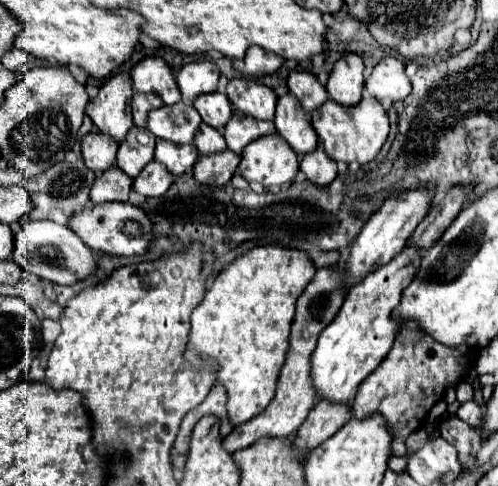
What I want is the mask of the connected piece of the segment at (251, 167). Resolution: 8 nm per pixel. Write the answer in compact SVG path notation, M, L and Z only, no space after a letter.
M268 135L248 143L238 173L252 185L262 183L270 187L292 183L298 173L298 157L280 135Z

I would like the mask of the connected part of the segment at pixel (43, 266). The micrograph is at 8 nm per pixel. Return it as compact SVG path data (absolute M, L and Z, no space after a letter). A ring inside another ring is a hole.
M24 221L22 231L16 233L12 259L24 271L34 273L40 279L48 279L56 285L72 285L92 277L98 271L98 261L94 259L92 249L86 247L86 243L82 243L82 239L70 227L58 225L54 221Z

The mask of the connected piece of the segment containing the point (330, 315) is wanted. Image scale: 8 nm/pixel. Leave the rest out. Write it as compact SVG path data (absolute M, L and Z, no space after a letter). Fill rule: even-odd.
M324 267L318 269L314 279L308 283L308 287L304 289L304 293L298 297L296 301L296 315L292 321L292 333L290 333L290 347L286 353L286 361L280 369L280 377L278 377L278 385L276 385L276 395L270 401L270 405L256 415L254 419L238 425L232 429L232 433L222 441L222 447L228 453L234 453L238 449L246 449L252 443L256 443L262 437L290 437L306 419L308 411L312 409L312 405L316 403L316 395L310 387L310 353L316 347L316 339L320 335L320 331L332 323L332 319L336 317L336 313L342 307L342 301L346 297L346 281L340 269L332 271L332 267Z

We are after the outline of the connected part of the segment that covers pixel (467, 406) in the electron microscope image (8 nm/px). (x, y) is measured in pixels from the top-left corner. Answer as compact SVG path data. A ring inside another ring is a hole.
M466 401L466 403L462 403L460 405L460 409L458 409L458 413L456 413L464 423L468 423L468 425L472 425L472 427L476 427L476 425L480 425L480 419L482 419L482 409L480 409L480 405L476 405L474 401Z

